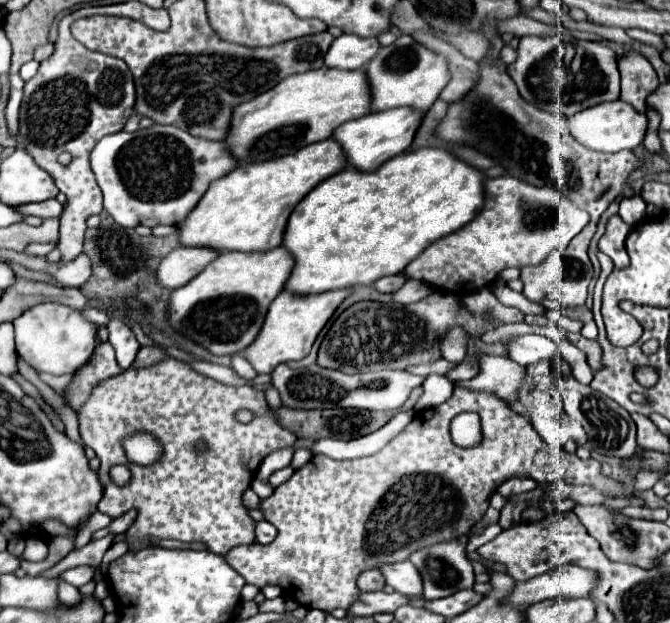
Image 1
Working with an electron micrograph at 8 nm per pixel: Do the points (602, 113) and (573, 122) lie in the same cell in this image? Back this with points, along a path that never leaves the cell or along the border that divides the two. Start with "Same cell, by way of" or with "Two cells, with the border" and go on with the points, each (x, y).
Same cell, by way of (587, 122)

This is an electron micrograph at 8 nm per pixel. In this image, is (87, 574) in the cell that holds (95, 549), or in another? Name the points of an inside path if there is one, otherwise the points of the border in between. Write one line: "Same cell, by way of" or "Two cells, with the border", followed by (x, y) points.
Two cells, with the border (58, 577), (63, 572), (65, 572), (65, 570), (70, 570), (71, 568), (76, 568), (79, 566), (92, 566), (96, 569)

